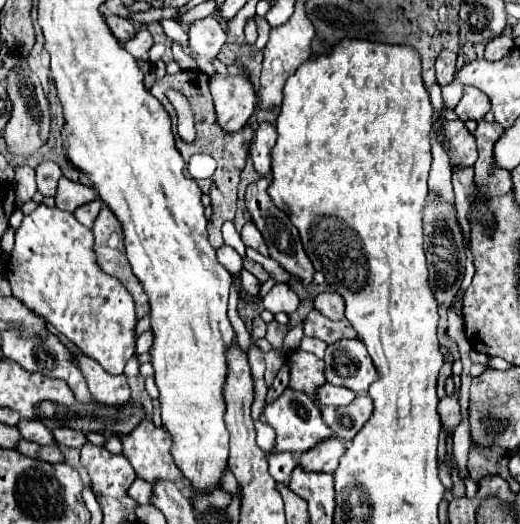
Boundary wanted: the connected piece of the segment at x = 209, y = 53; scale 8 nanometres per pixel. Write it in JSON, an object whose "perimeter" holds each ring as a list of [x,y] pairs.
{"perimeter":[[[214,16],[196,20],[188,28],[188,46],[190,52],[194,54],[194,62],[198,64],[198,70],[202,70],[208,76],[216,74],[212,60],[216,58],[224,42],[226,42],[226,34]]]}

